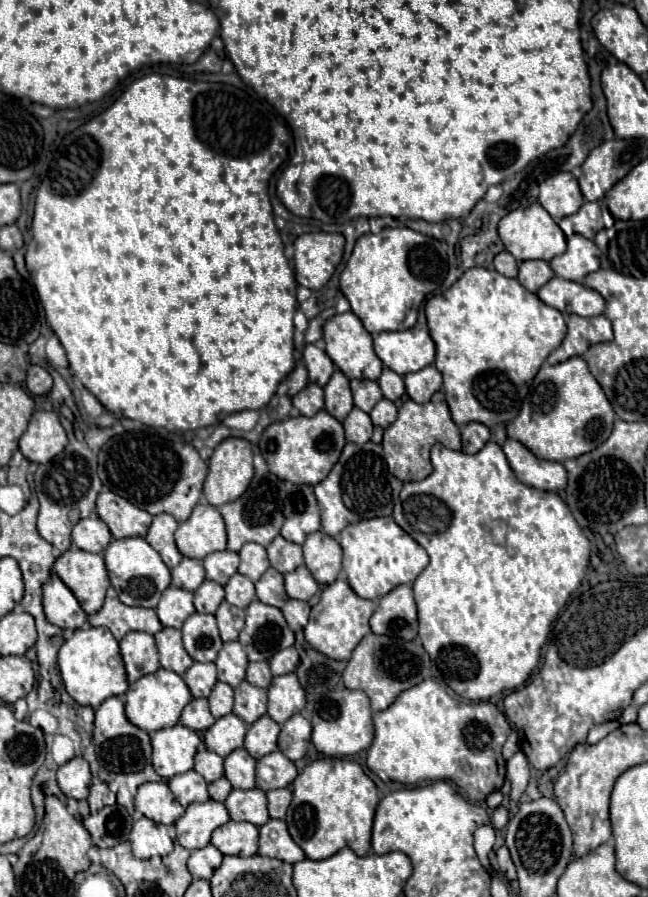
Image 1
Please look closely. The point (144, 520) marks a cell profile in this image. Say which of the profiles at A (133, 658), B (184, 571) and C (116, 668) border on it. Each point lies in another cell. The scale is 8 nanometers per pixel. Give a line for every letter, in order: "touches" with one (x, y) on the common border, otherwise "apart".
A: apart
B: apart
C: apart

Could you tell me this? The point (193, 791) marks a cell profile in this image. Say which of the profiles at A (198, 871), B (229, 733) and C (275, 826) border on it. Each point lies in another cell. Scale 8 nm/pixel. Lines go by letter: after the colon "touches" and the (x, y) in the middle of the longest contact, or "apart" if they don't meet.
A: apart
B: apart
C: apart

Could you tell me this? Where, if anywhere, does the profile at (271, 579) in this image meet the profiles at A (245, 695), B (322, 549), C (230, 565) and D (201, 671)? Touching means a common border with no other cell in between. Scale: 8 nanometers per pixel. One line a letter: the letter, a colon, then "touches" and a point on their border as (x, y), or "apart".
A: apart
B: apart
C: apart
D: apart

